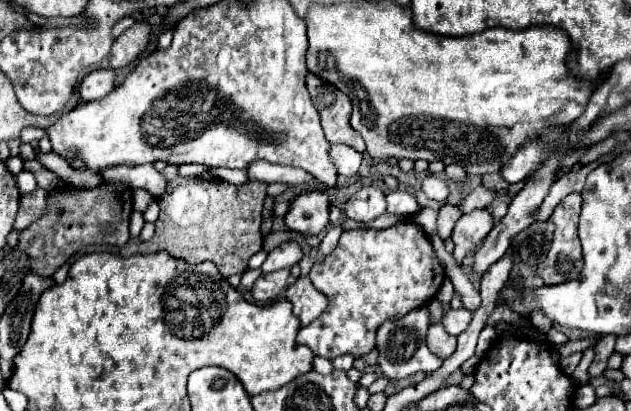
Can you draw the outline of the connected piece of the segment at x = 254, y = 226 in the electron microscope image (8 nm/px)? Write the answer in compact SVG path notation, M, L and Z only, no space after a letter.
M174 177L168 181L168 187L164 195L160 195L158 205L160 205L160 217L156 221L156 233L150 241L142 243L140 239L130 239L122 249L122 257L130 257L136 253L158 253L158 251L168 251L172 257L182 259L186 263L198 265L204 261L212 261L218 271L228 279L234 273L244 273L248 259L262 249L264 237L260 233L260 223L262 223L262 205L266 199L266 187L268 183L262 181L252 181L246 185L232 185L226 181L212 181L204 177Z

